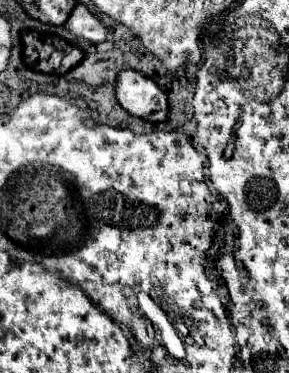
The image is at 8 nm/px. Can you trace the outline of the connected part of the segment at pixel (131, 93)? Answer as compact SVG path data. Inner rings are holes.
M124 70L116 86L118 102L132 116L150 122L164 122L168 118L168 98L162 88L148 76L136 70Z

